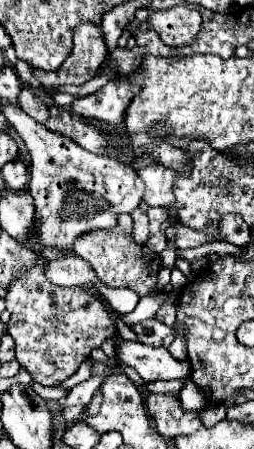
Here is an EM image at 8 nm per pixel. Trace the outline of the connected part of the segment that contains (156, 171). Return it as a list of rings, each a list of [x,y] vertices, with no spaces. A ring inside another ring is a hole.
[[[149,165],[137,171],[141,181],[145,183],[145,195],[143,201],[149,207],[157,207],[157,205],[167,205],[173,211],[173,219],[175,217],[175,209],[173,209],[173,183],[175,183],[175,171],[173,169],[165,169],[159,165]]]

